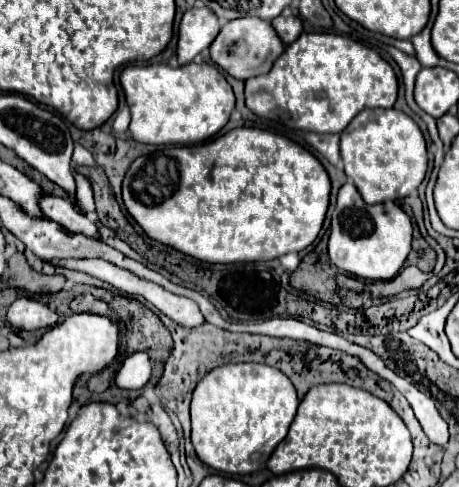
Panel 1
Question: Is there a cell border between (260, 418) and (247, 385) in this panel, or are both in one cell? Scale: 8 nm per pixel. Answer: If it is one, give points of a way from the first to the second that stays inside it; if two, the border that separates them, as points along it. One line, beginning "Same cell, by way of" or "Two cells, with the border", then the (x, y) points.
Same cell, by way of (252, 404)

